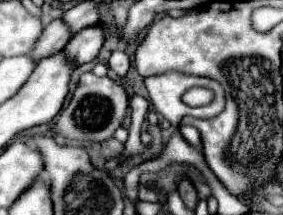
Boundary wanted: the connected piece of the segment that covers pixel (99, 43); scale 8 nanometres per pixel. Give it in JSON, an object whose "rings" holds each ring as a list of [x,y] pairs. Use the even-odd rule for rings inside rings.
{"rings":[[[101,23],[91,25],[71,37],[71,41],[65,47],[65,53],[71,57],[75,65],[83,65],[87,61],[93,61],[99,55],[105,43],[105,37],[107,37],[107,31]]]}

